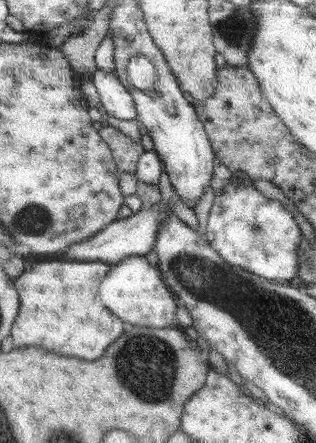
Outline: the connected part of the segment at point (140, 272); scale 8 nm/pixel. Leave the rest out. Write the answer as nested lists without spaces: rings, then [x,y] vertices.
[[[146,256],[127,257],[111,266],[109,275],[101,281],[100,296],[105,305],[122,321],[140,327],[180,328],[176,325],[176,299],[162,281],[160,270]]]

